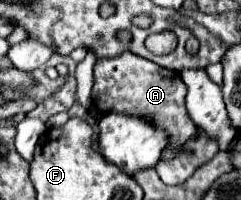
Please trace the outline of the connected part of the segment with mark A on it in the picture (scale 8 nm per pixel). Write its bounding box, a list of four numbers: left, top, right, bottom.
[91,52,197,154]

